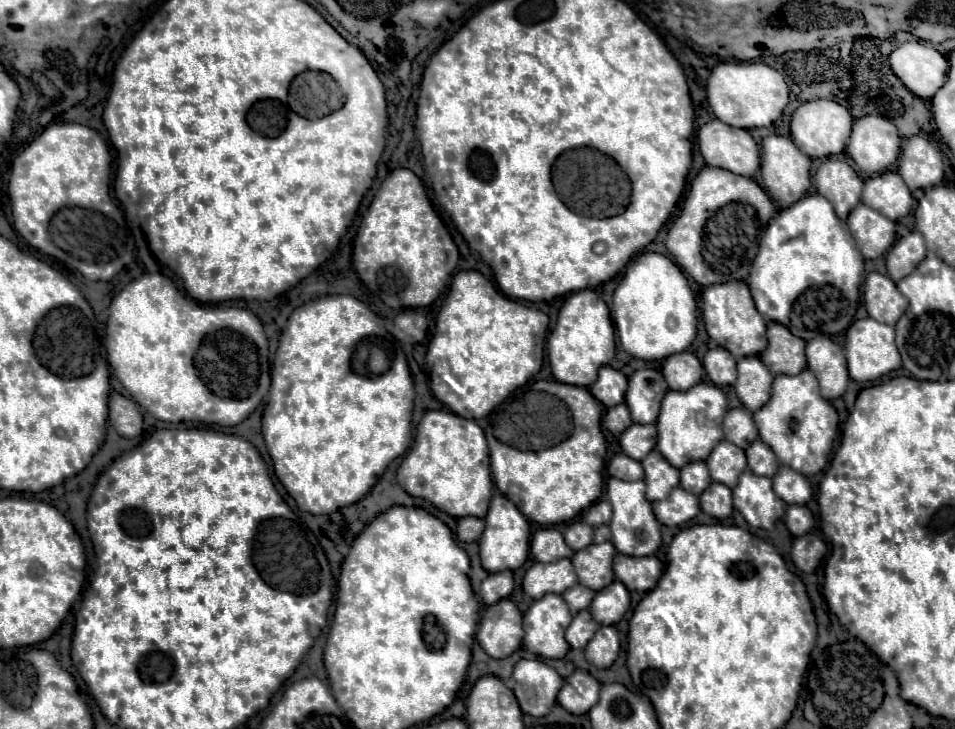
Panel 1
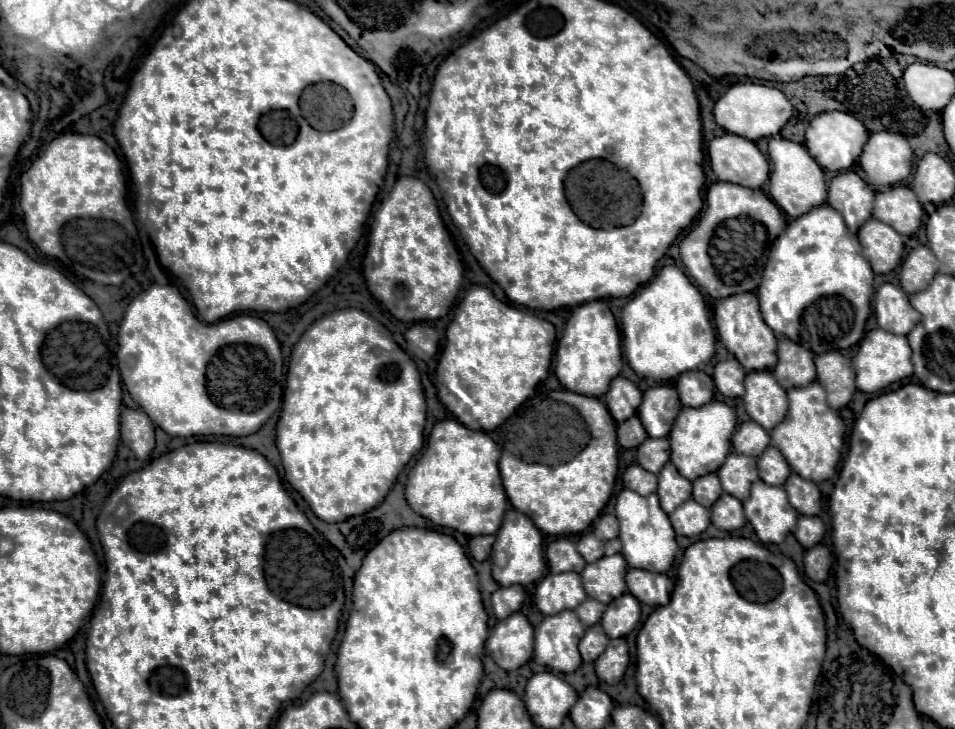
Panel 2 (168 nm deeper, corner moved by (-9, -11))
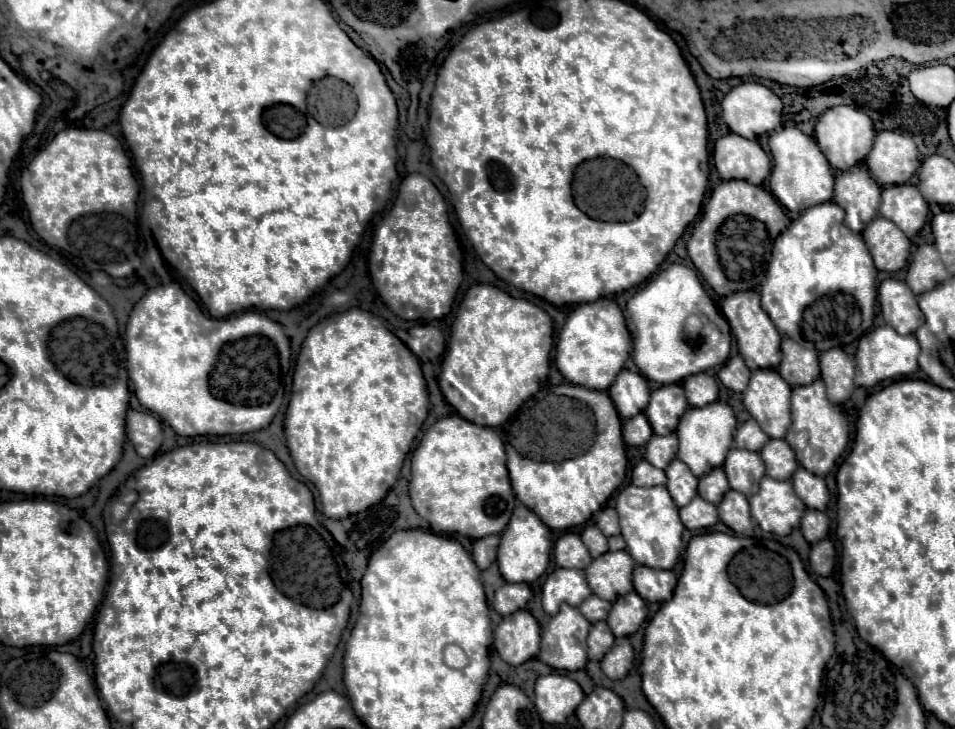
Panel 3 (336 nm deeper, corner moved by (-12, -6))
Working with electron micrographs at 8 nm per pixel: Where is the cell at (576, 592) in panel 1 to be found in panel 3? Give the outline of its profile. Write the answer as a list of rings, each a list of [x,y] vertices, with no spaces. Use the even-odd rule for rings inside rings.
[[[591,595],[589,599],[585,599],[585,603],[581,603],[581,607],[579,607],[579,611],[585,615],[585,619],[589,619],[589,623],[605,621],[609,615],[609,609],[611,609],[611,603],[597,595]]]

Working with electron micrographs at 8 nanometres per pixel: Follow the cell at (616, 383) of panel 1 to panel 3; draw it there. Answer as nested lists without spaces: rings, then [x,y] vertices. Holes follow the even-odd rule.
[[[623,369],[615,383],[609,389],[609,395],[623,419],[631,419],[633,415],[643,413],[649,403],[649,385],[647,379],[639,373]]]

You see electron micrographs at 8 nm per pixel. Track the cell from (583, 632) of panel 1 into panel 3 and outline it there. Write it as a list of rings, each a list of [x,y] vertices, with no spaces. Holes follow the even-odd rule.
[[[605,621],[593,623],[591,631],[589,631],[589,637],[587,637],[587,655],[589,655],[589,659],[601,661],[603,655],[611,649],[613,641],[615,641],[615,637],[609,631],[609,625]]]

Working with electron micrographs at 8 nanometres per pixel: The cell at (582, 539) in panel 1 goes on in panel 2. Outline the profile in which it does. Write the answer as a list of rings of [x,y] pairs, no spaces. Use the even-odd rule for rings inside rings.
[[[588,532],[580,536],[580,540],[576,542],[576,550],[582,554],[586,562],[594,562],[604,556],[604,542],[598,540],[592,532]]]

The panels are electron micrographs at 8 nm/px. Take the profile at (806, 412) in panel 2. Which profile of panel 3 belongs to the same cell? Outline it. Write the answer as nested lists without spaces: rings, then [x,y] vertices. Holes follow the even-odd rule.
[[[821,379],[813,381],[811,385],[793,389],[793,395],[791,395],[791,417],[793,417],[793,425],[791,425],[791,429],[789,429],[785,439],[793,447],[793,451],[797,453],[797,461],[807,471],[813,471],[815,475],[825,477],[835,467],[837,459],[841,457],[841,453],[847,447],[849,427],[847,427],[847,419],[841,413],[839,405],[833,405],[827,399],[825,383]],[[817,447],[827,447],[829,449],[829,457],[823,455],[821,459],[815,459],[815,449]]]

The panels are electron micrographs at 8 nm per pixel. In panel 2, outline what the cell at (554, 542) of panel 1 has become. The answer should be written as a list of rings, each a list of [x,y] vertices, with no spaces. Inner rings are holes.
[[[558,538],[548,544],[546,560],[550,572],[582,572],[586,562],[578,554],[576,546],[568,538]]]

